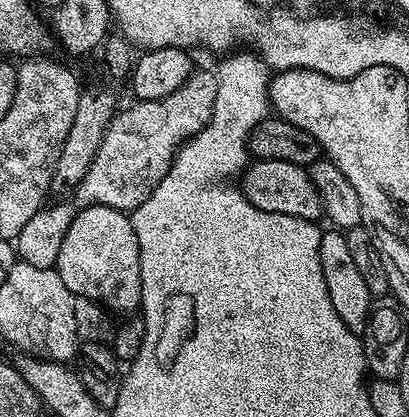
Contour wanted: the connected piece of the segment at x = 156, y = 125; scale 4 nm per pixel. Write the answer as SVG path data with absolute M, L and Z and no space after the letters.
M194 70L174 93L155 101L136 100L113 116L99 149L81 182L74 188L71 202L78 210L103 205L132 213L150 197L159 181L174 168L180 147L210 121L218 92L218 74Z

